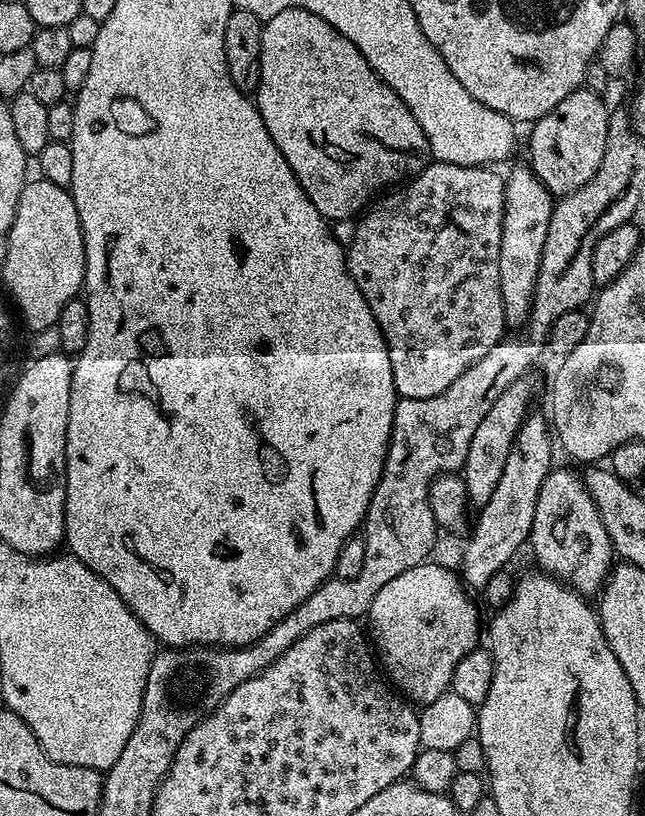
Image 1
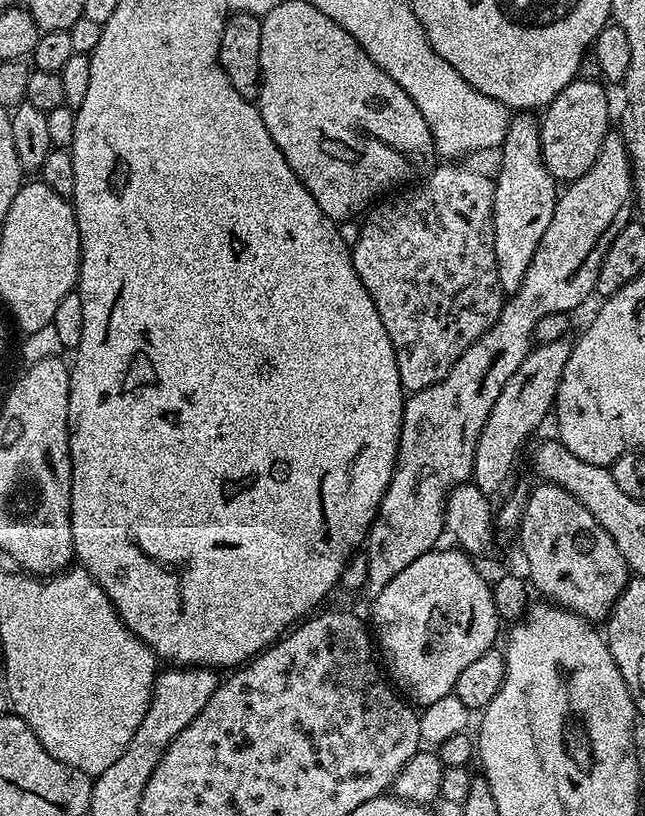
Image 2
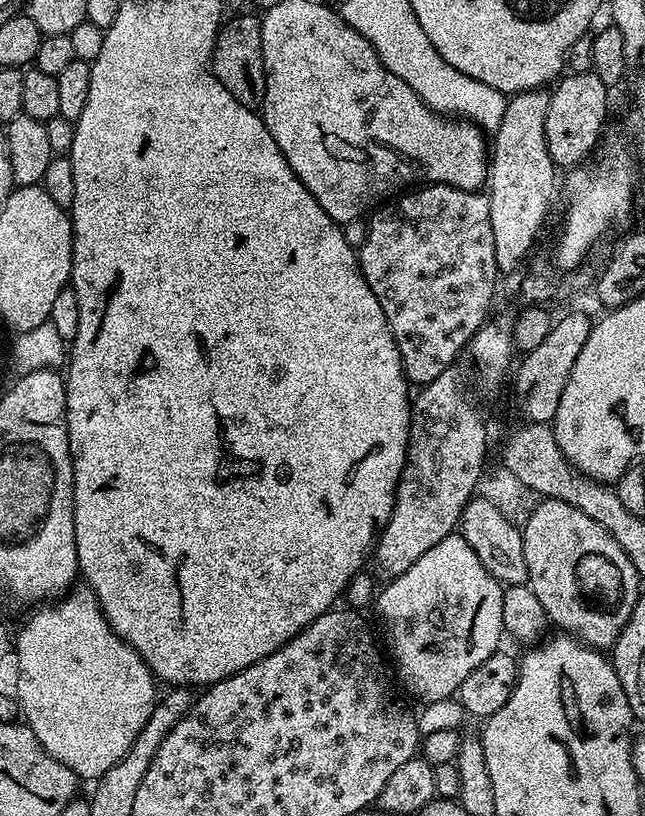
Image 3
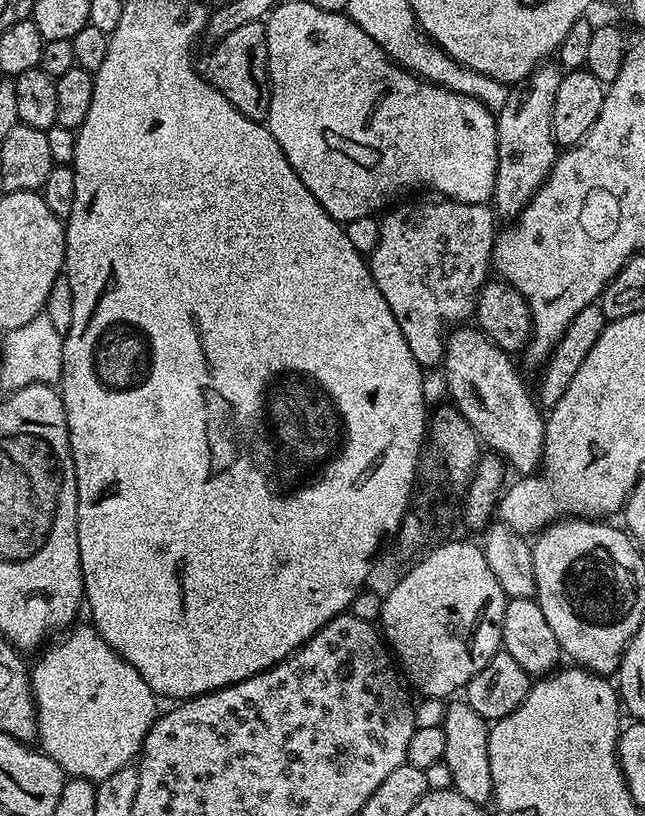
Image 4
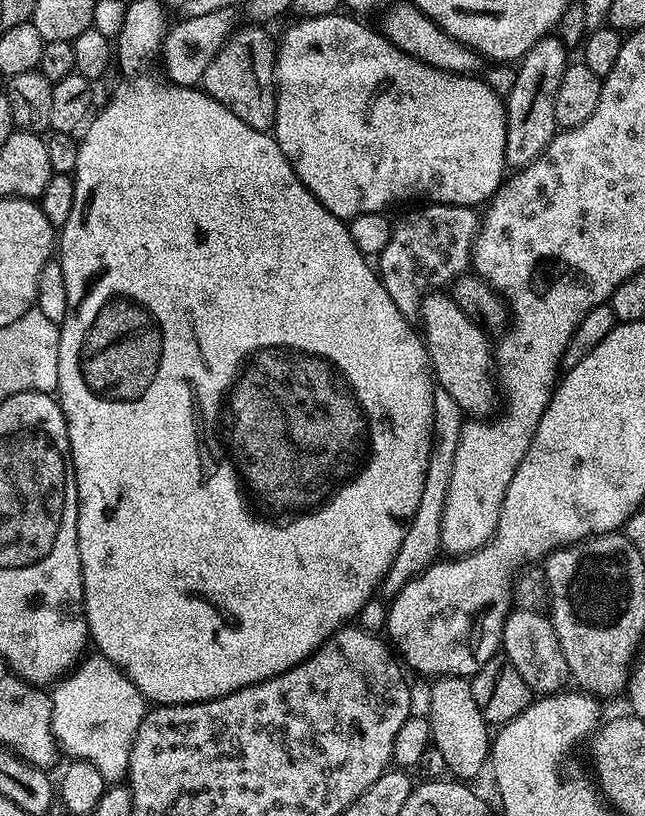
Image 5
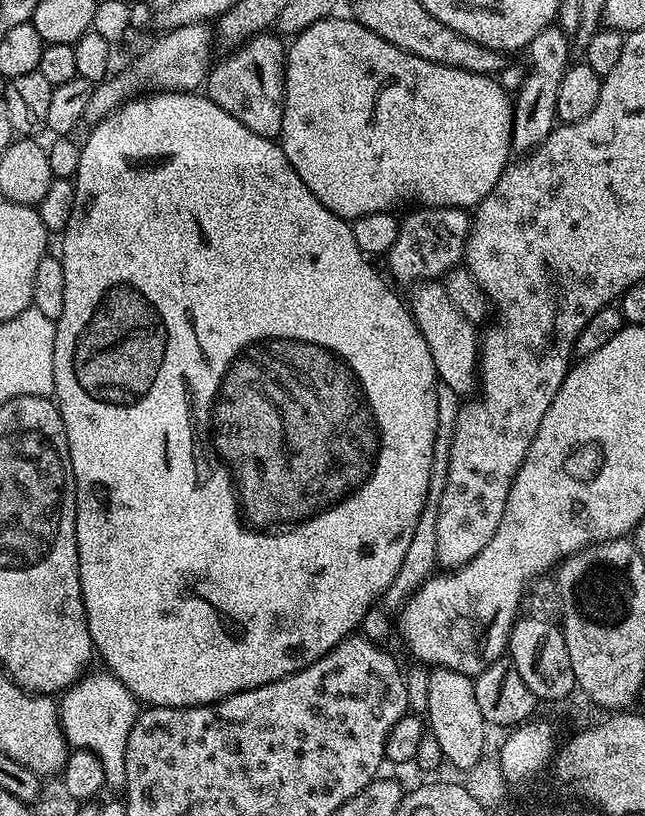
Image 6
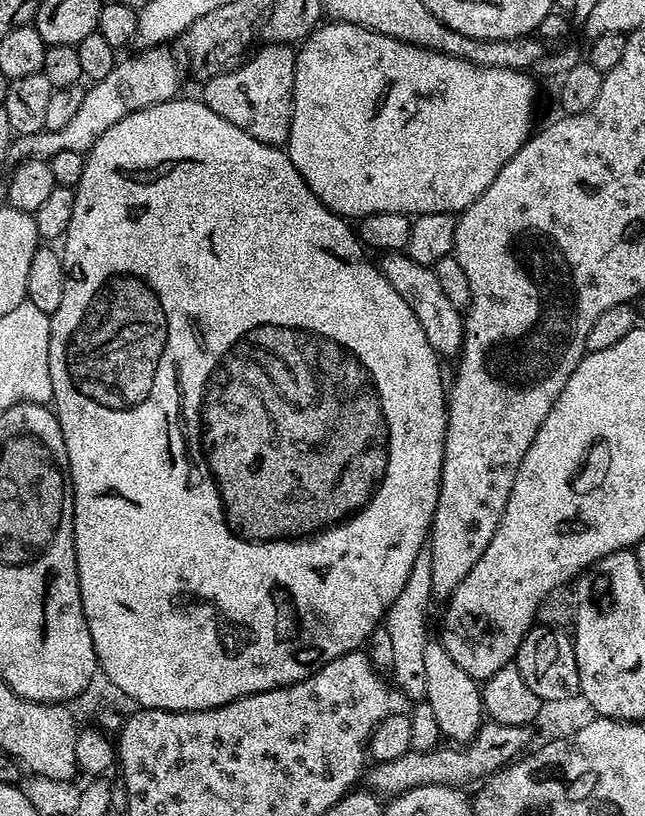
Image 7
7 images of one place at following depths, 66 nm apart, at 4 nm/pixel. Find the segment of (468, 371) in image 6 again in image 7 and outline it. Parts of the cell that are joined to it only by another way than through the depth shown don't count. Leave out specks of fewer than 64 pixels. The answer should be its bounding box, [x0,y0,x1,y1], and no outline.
[378,251,464,357]

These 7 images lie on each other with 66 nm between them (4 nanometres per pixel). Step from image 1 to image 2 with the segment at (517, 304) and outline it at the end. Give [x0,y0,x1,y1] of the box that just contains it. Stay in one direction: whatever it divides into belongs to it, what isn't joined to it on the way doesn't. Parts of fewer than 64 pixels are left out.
[494,114,558,294]

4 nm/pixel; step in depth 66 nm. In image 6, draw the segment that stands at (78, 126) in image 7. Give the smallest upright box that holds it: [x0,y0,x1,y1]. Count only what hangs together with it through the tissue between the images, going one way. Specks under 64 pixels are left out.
[84,23,214,122]

